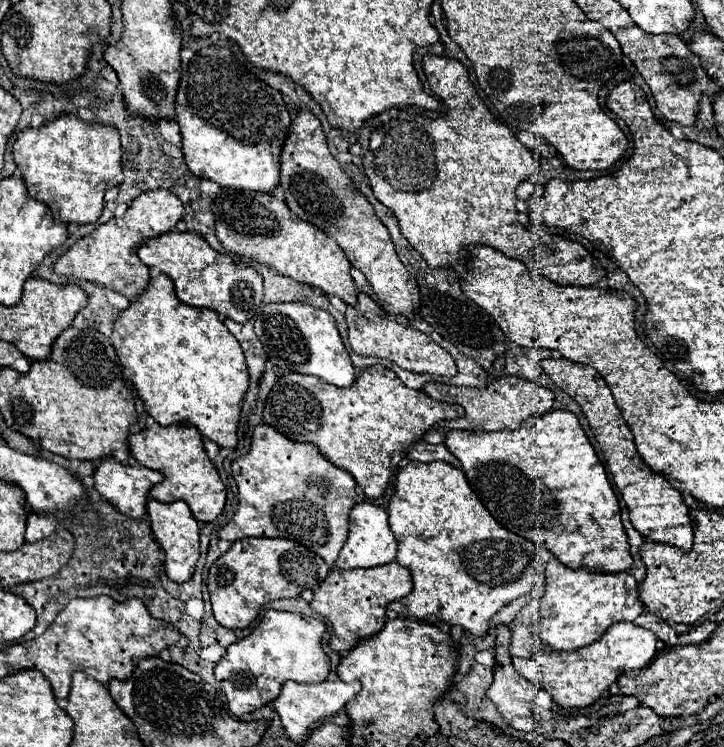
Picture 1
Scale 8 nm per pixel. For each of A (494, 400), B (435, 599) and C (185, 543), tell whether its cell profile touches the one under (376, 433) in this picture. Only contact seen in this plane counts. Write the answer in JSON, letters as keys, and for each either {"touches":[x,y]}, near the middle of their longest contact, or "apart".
{"A":{"touches":[444,420]},"B":{"touches":[397,470]},"C":"apart"}

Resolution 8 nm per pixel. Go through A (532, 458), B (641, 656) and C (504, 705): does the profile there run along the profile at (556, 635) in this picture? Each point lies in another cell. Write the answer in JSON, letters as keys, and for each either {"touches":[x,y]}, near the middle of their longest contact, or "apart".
{"A":{"touches":[587,569]},"B":{"touches":[588,644]},"C":{"touches":[510,643]}}

